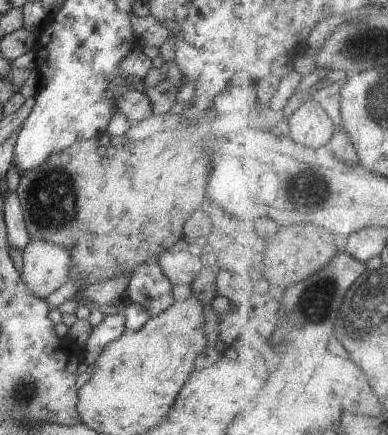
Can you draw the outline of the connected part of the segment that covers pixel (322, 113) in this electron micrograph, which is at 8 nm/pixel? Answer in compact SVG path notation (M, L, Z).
M307 100L289 119L289 124L290 136L316 150L330 146L338 127L328 110L314 100Z

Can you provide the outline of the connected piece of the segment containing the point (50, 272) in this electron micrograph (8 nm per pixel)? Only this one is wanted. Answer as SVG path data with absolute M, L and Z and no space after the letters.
M30 241L23 248L20 276L26 288L42 300L69 281L68 248L46 241Z

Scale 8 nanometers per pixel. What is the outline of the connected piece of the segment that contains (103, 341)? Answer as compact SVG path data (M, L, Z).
M122 310L112 315L106 315L98 326L93 327L90 336L84 346L84 363L90 367L96 362L102 348L109 342L120 338L124 331L127 330L125 325L125 314Z

